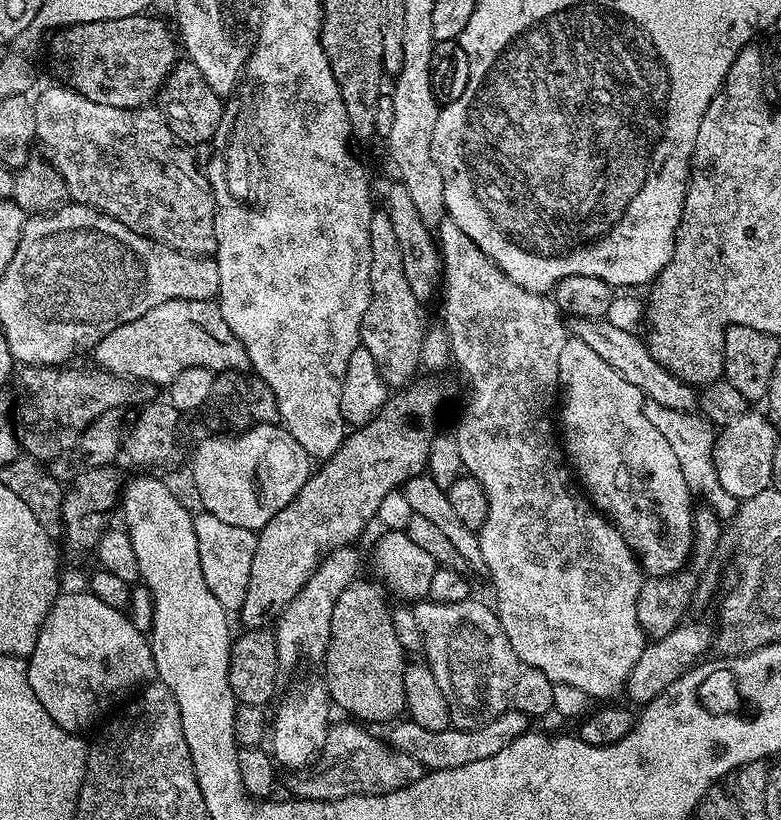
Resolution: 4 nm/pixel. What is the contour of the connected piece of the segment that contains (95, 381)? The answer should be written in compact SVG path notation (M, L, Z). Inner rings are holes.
M24 366L19 369L20 384L28 395L28 401L20 408L20 420L18 416L18 444L23 451L24 448L28 451L25 453L34 461L51 462L68 453L79 442L80 435L106 411L115 408L128 410L131 404L143 406L157 399L157 385L143 384L140 380L129 380L126 376L113 376L111 372L103 370L79 372L72 367L76 366L54 368Z

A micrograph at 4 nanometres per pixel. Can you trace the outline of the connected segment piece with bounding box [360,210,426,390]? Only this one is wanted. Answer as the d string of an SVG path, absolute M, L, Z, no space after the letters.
M373 211L370 218L370 306L366 306L366 314L360 327L360 342L363 348L374 354L374 362L378 362L378 370L382 374L389 389L399 390L413 383L415 372L420 368L421 342L424 340L425 324L420 322L421 301L417 300L410 282L406 282L406 272L402 270L402 250L398 250L398 238L394 238L394 226L390 226L387 211Z

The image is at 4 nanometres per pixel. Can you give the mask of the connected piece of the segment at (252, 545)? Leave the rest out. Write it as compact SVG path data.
M200 510L192 517L194 534L198 538L198 558L202 562L202 578L206 578L206 586L210 586L210 594L222 602L229 613L239 613L244 605L246 590L250 586L252 559L256 550L257 533L250 528L230 526L230 522L222 522L222 518L214 518L214 514Z

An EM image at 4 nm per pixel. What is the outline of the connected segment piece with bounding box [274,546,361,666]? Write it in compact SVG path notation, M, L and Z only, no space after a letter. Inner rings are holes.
M349 546L329 552L320 561L306 586L302 586L294 602L290 602L288 609L275 621L274 631L281 665L288 666L294 663L299 658L300 651L309 652L317 657L326 652L331 634L331 616L334 614L338 596L361 575L360 556L354 549L355 547Z

